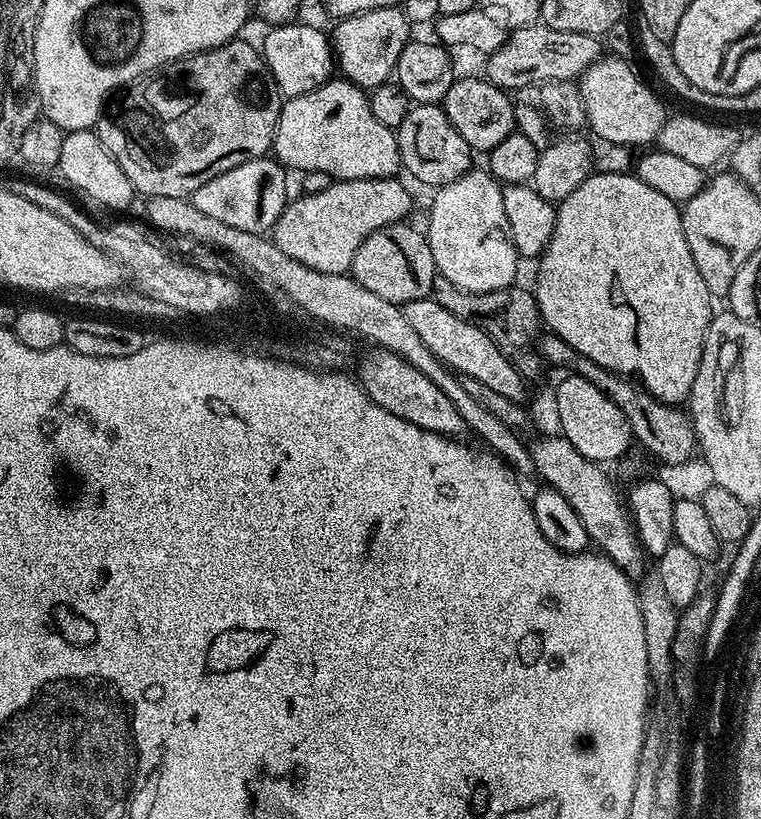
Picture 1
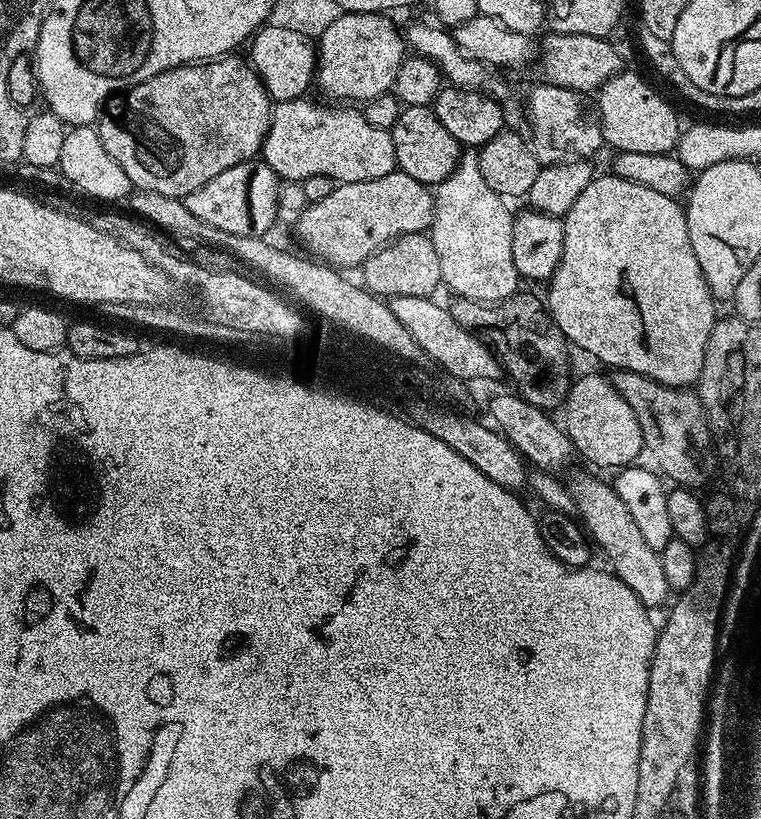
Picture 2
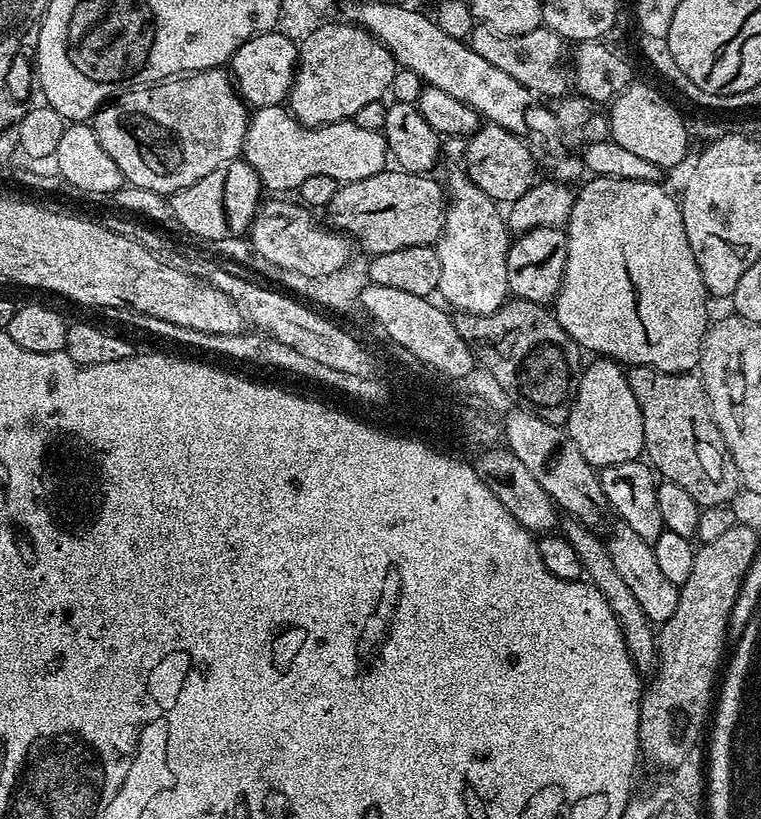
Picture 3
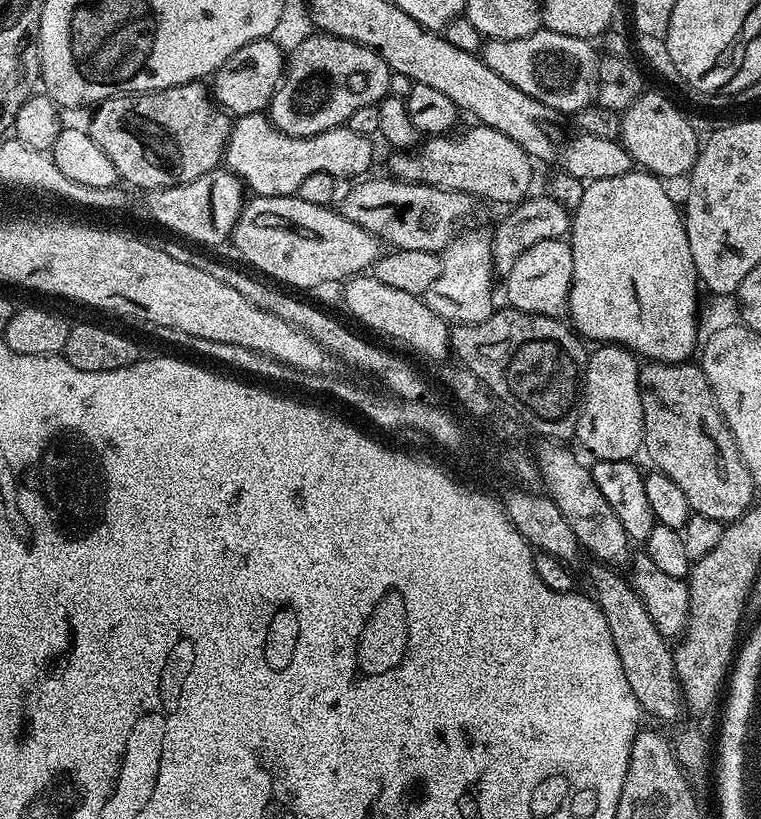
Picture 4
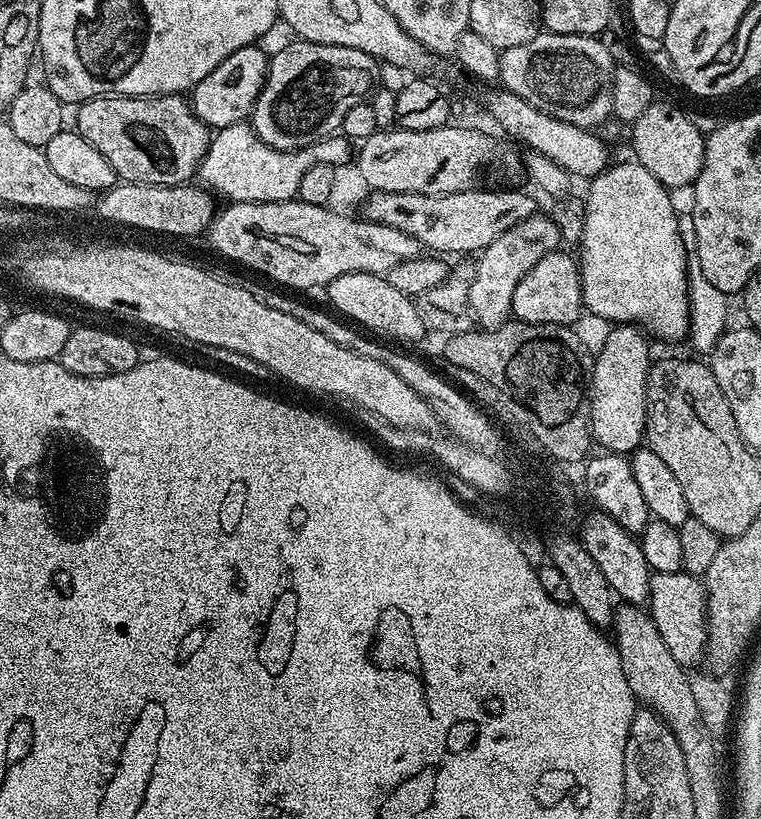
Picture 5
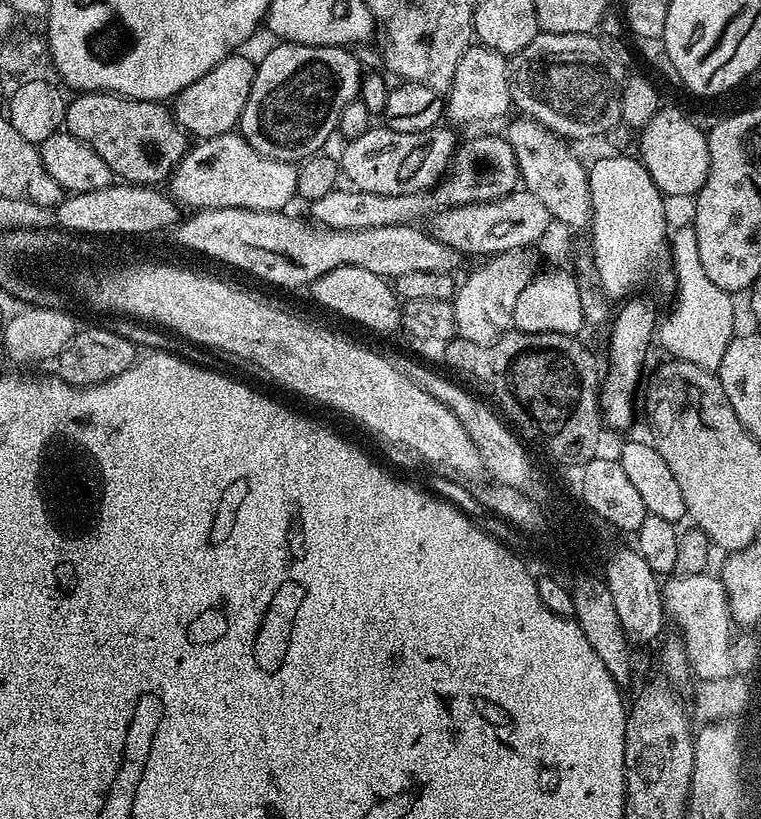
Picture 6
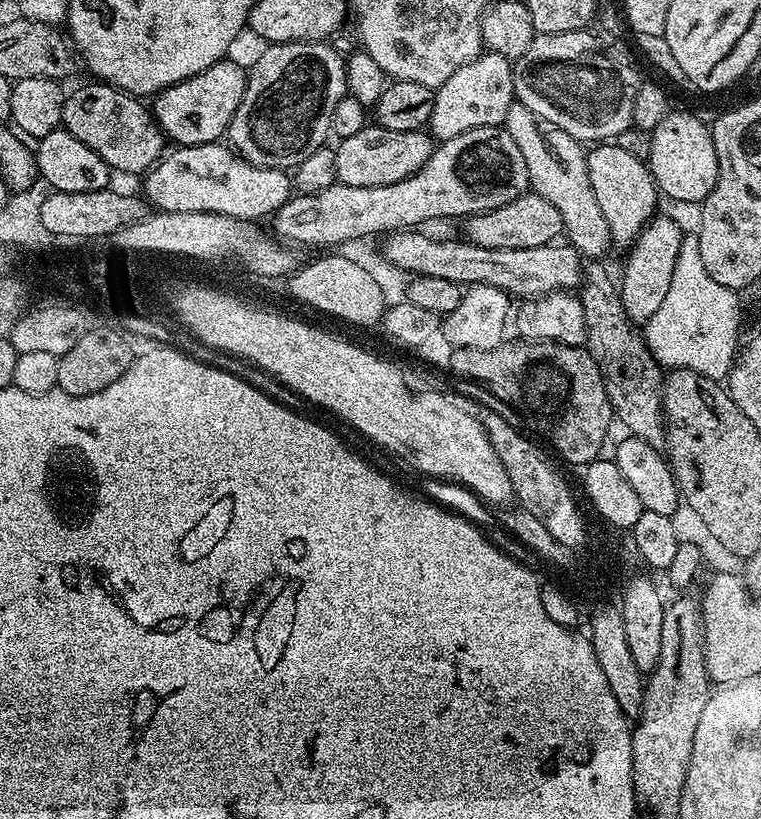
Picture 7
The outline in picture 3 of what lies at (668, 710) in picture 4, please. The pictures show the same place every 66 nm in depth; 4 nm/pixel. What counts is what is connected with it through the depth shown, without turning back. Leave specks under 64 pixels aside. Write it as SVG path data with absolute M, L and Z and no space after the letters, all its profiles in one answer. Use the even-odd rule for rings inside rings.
M564 518L559 521L559 529L565 540L570 542L575 553L578 554L579 561L582 562L584 573L589 583L595 585L596 589L602 593L610 608L618 618L619 626L623 630L623 638L627 644L628 653L631 654L637 671L646 672L655 667L656 663L656 638L655 629L650 620L642 612L642 608L635 601L634 594L627 589L625 582L618 575L618 570L614 569L613 559L608 554L608 547L605 541L591 532L587 526L579 520Z

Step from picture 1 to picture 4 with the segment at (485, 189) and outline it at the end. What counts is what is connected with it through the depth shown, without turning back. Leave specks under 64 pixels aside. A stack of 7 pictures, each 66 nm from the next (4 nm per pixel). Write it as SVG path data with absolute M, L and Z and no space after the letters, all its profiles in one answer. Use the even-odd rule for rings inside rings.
M486 231L457 235L440 256L440 273L423 300L435 313L452 324L477 324L492 315L492 237Z

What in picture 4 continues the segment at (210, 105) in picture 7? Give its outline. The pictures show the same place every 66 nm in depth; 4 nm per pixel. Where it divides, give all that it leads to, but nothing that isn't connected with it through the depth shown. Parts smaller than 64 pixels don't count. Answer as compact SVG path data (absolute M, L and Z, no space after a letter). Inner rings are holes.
M272 38L255 40L242 46L242 50L234 50L234 54L230 54L230 58L226 58L226 62L222 62L220 69L211 77L210 91L216 103L233 117L264 112L271 102L286 63L285 53L280 53L274 41Z

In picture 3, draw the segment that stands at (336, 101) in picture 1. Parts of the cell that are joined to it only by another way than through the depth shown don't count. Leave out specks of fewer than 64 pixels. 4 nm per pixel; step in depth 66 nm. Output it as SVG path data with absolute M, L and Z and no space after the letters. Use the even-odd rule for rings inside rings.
M275 104L251 113L242 158L258 174L261 185L272 191L269 193L292 194L306 178L317 174L326 174L345 184L370 178L385 171L384 163L389 163L390 153L383 132L362 130L352 120L308 128L297 122L284 104Z

